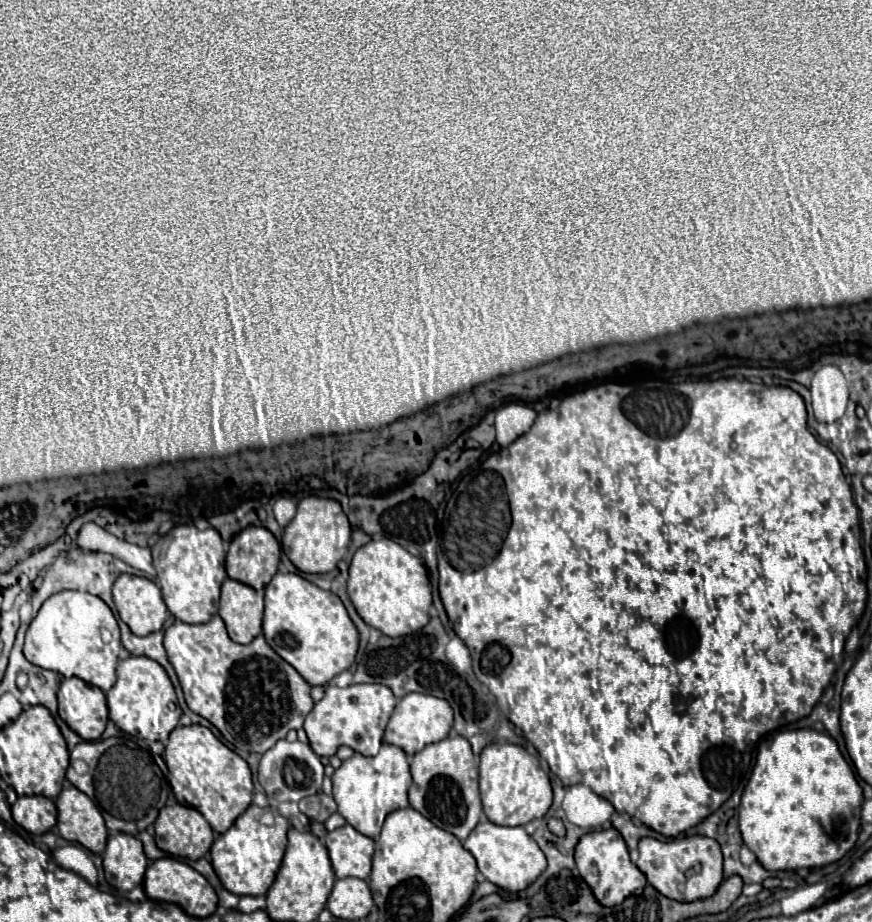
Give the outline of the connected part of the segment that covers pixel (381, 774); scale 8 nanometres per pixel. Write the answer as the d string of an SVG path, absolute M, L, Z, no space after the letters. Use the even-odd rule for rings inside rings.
M382 741L382 747L374 757L354 753L350 759L342 761L342 765L332 775L332 795L338 805L338 813L356 831L376 839L386 815L408 807L408 789L412 785L408 765L408 755L400 747L386 741Z

